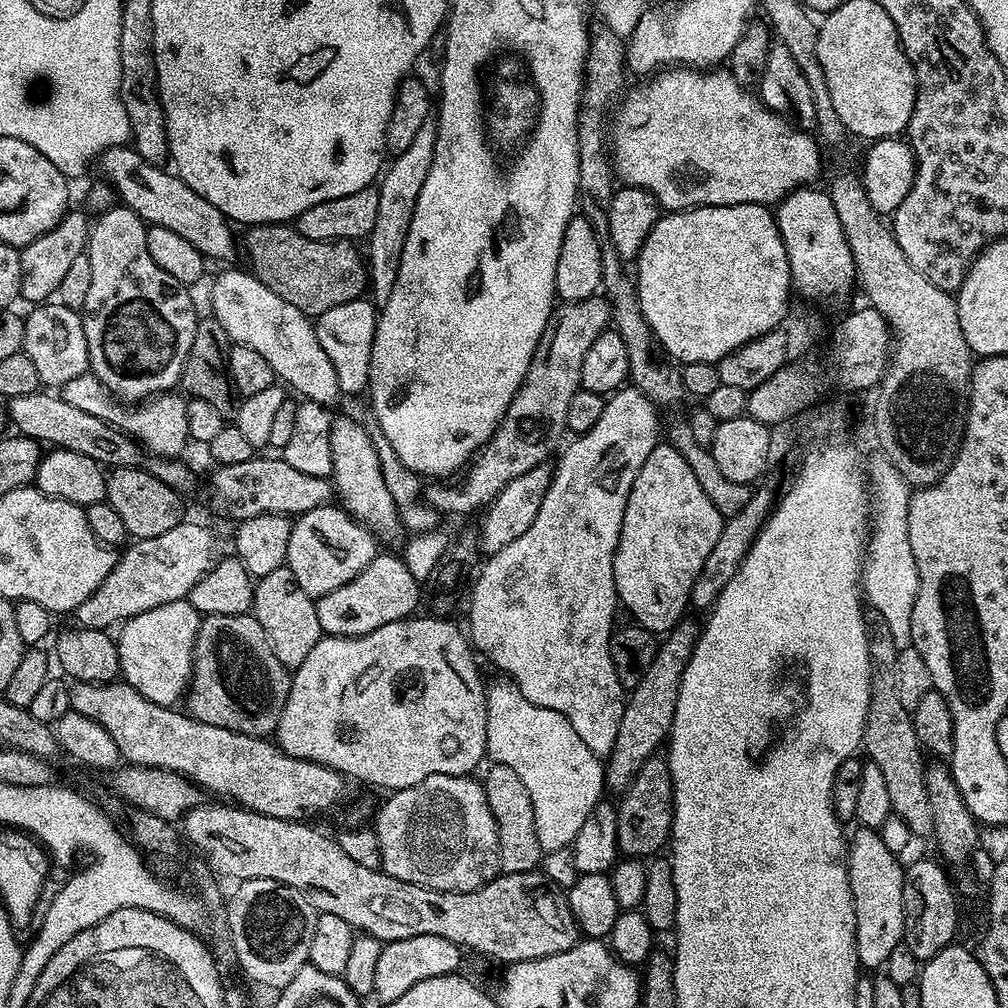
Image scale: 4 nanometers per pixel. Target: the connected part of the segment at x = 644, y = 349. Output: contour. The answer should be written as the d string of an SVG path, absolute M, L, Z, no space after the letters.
M604 246L601 250L603 260L603 283L608 286L606 299L612 306L611 327L626 342L626 354L630 354L630 384L639 395L648 397L653 405L672 404L679 396L685 395L680 377L680 368L673 366L671 363L663 364L662 361L656 360L652 353L654 349L654 337L646 318L640 309L640 299L636 296L636 286L631 275L623 276L620 273L622 261L616 252L610 246Z

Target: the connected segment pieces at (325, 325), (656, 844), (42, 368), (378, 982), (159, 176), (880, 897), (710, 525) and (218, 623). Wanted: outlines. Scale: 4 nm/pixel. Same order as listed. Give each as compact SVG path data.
M361 298L334 306L334 310L326 310L326 314L315 317L319 345L326 350L327 357L333 363L338 386L345 397L356 396L367 389L377 315L377 305L371 299Z
M653 758L647 760L643 766L638 770L638 774L630 782L630 786L624 789L622 795L619 797L620 804L616 808L616 817L618 818L618 842L616 843L619 855L624 858L652 858L657 855L656 852L660 847L669 843L672 835L672 779L668 773L668 761L664 758Z
M45 302L33 307L31 311L29 316L23 317L22 351L28 355L30 362L34 362L41 385L59 390L66 382L70 382L70 378L78 378L82 373L89 371L88 343L83 315L77 309L68 308L59 302Z
M418 934L414 938L387 941L378 954L378 966L374 969L374 996L381 1000L381 1005L388 1005L410 986L422 982L426 978L451 976L460 964L462 949L460 945L450 942L450 938L438 938L438 934Z
M131 146L108 148L99 157L98 165L104 171L103 179L112 186L115 195L122 201L123 207L134 210L140 219L149 226L174 230L181 238L186 238L194 250L198 250L209 261L232 260L238 256L238 240L232 237L230 221L223 216L202 194L190 190L186 182L175 171L165 169L159 164L143 160Z
M857 827L857 832L851 833L847 841L848 846L848 877L850 890L854 898L856 911L856 953L861 965L865 969L879 969L890 958L894 946L902 943L904 938L904 870L905 865L900 864L900 856L882 842L879 831L874 828Z
M667 442L657 443L650 450L650 454L644 457L642 466L638 470L638 474L632 479L632 489L628 492L628 501L626 502L626 514L622 518L622 530L620 531L620 541L616 547L613 562L614 582L619 596L619 603L633 616L635 623L646 629L647 632L653 634L667 634L672 631L672 627L679 624L685 619L686 612L684 607L689 607L689 596L691 587L694 586L696 573L699 571L706 557L710 555L710 550L714 550L714 542L718 542L718 534L722 534L722 526L725 517L714 506L714 502L710 502L710 498L706 498L702 486L698 486L698 478L694 478L694 470L690 470L690 465L686 463L686 458L682 458L682 454L678 454L678 450L674 450L672 445Z
M251 614L204 616L192 651L192 678L186 693L186 711L210 726L268 738L280 721L290 694L290 670L278 662L266 630Z

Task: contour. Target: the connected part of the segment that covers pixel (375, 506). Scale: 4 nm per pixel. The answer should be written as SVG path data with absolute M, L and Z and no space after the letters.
M336 416L330 426L330 454L332 455L330 479L338 500L340 496L339 503L344 511L365 524L372 535L381 541L394 539L402 532L402 525L394 500L386 488L382 466L379 465L378 451L375 450L365 425L360 420L351 420L348 416Z

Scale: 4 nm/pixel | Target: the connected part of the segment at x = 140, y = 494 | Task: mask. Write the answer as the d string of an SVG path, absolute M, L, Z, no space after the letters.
M147 467L112 468L106 476L106 502L114 506L122 523L126 525L129 537L136 540L158 538L158 534L166 534L166 530L174 530L174 526L182 523L180 516L184 512L181 493L176 492L162 478L148 472Z

